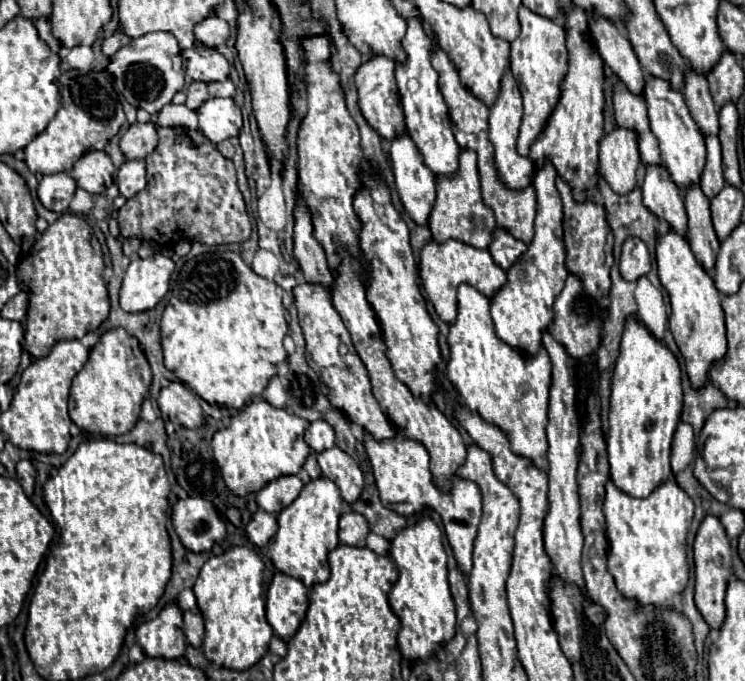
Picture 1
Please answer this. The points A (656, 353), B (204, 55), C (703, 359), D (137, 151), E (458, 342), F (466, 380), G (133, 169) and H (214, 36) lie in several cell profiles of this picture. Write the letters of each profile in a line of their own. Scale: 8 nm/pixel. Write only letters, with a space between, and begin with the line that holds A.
A
B
C
D
E F
G
H

